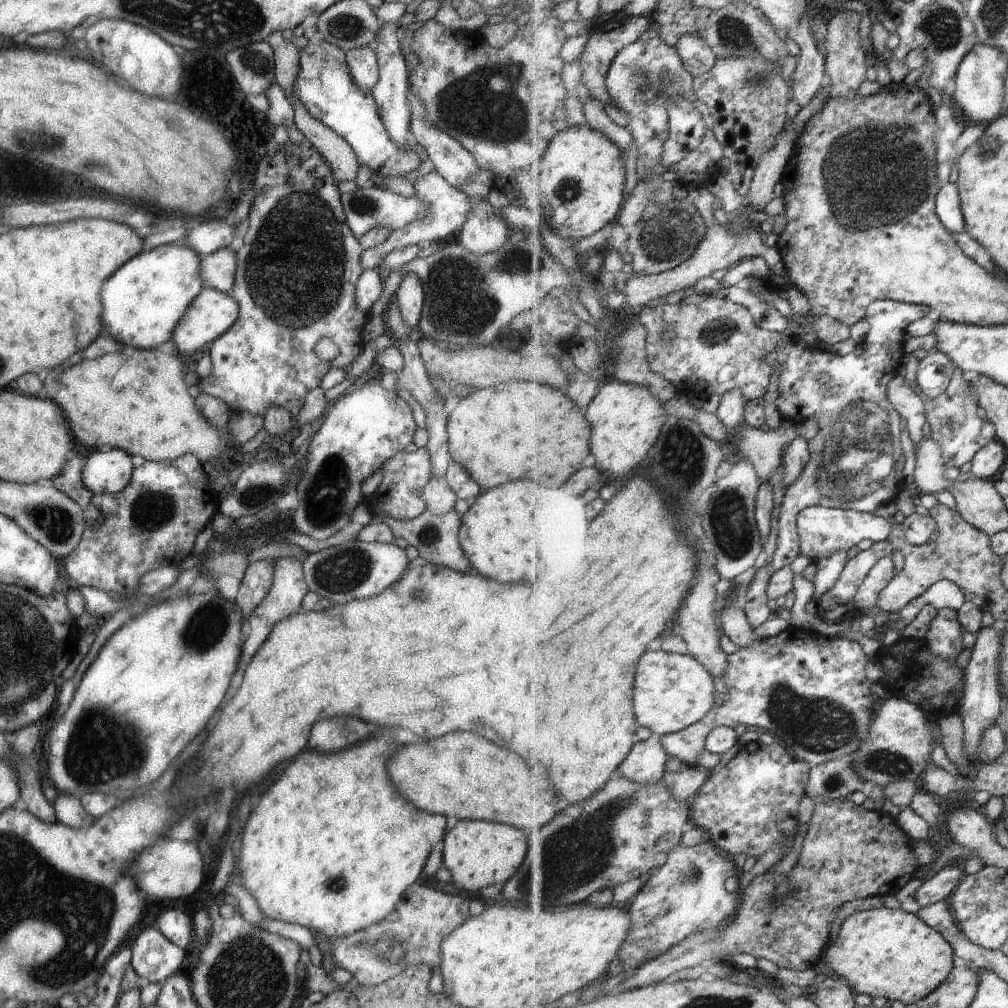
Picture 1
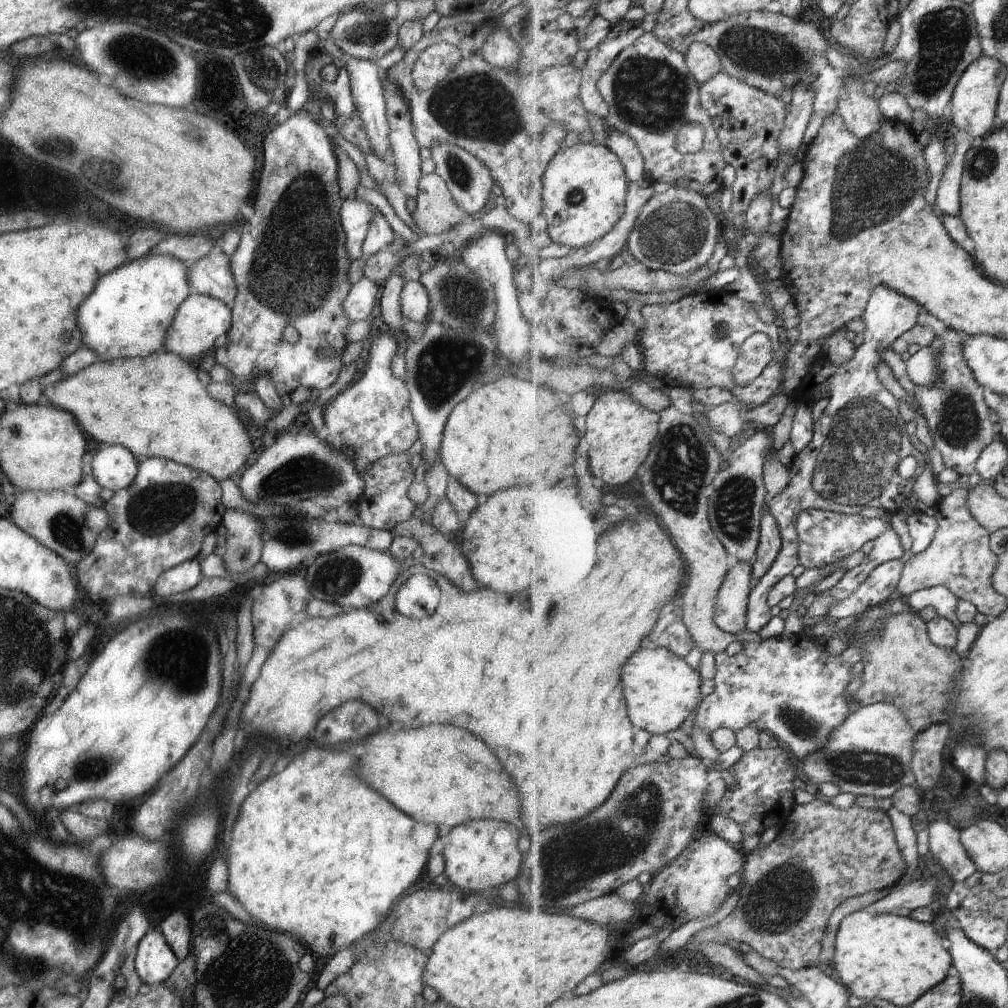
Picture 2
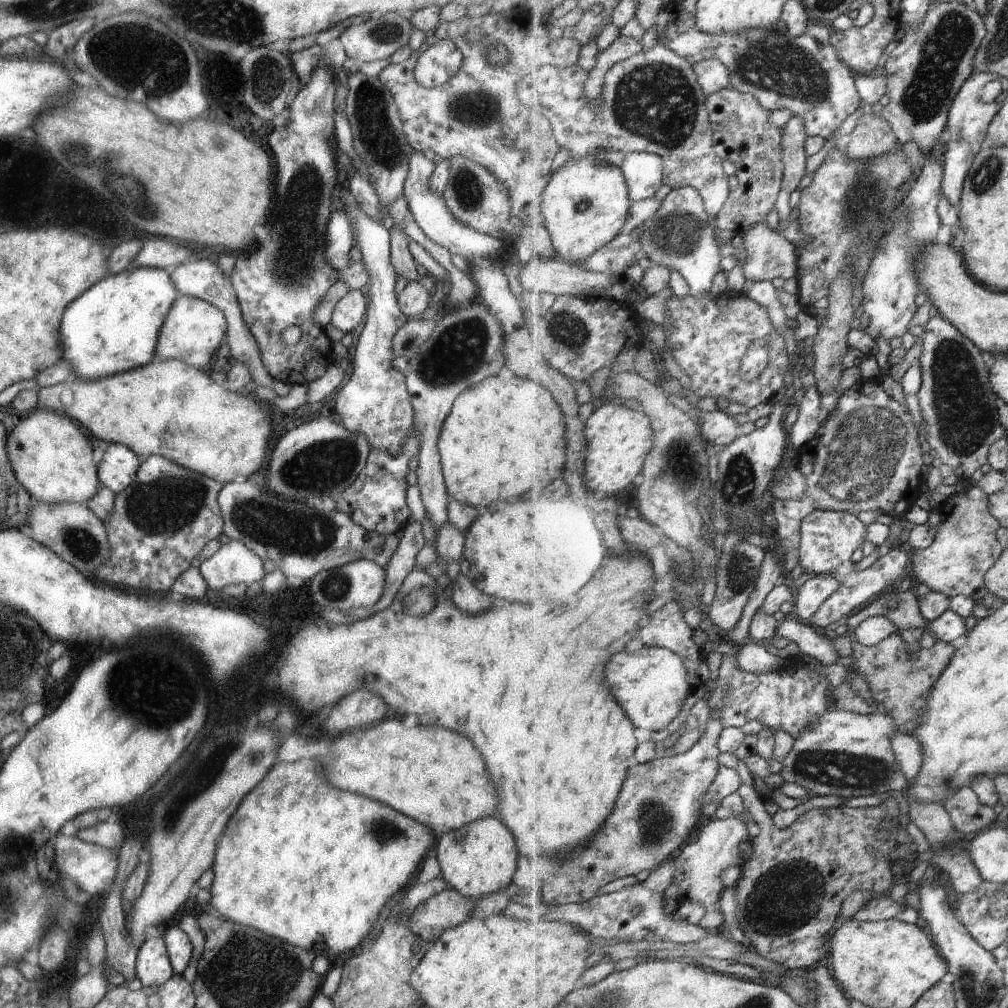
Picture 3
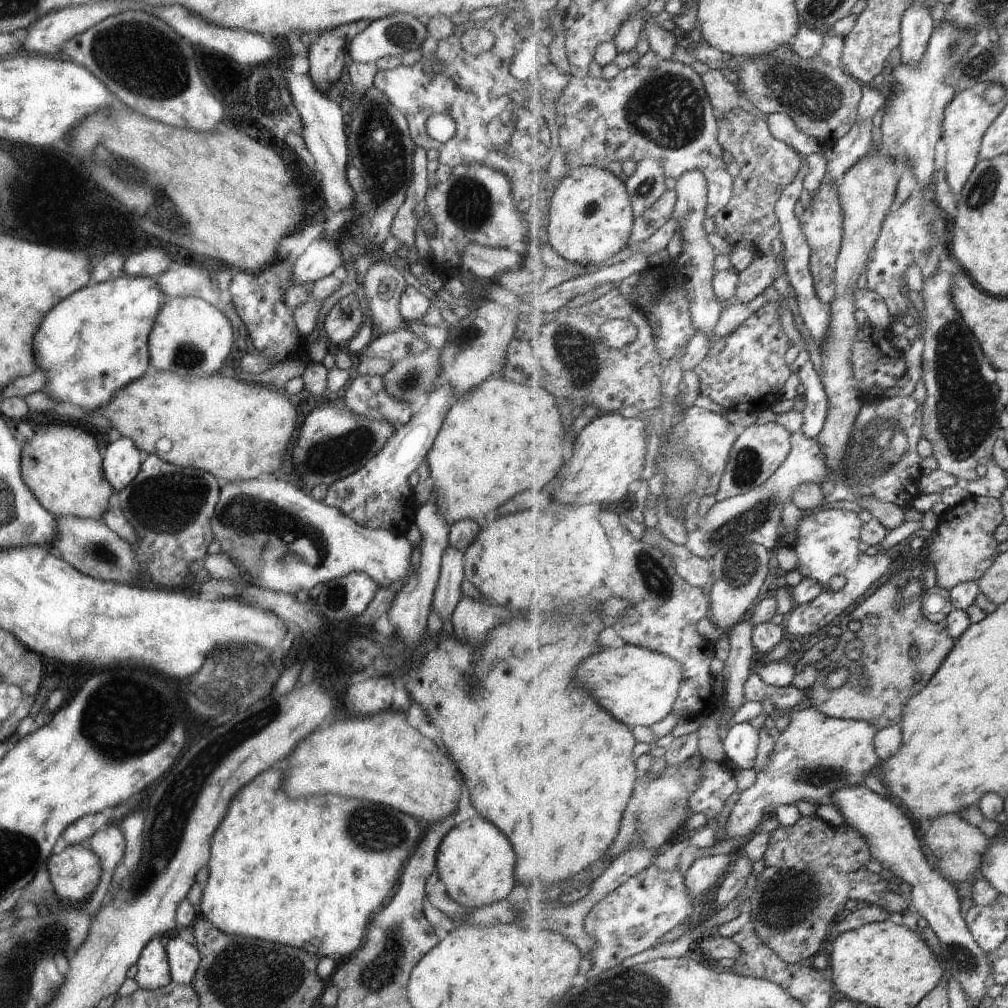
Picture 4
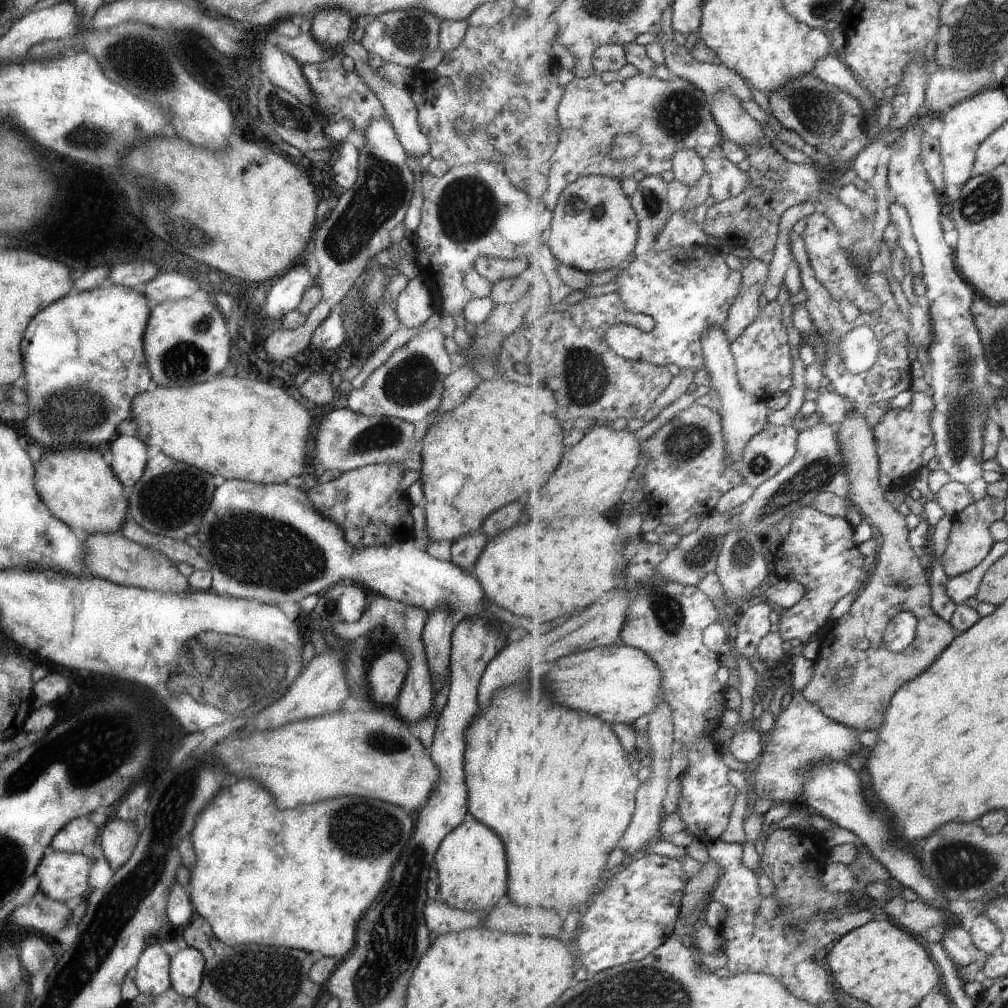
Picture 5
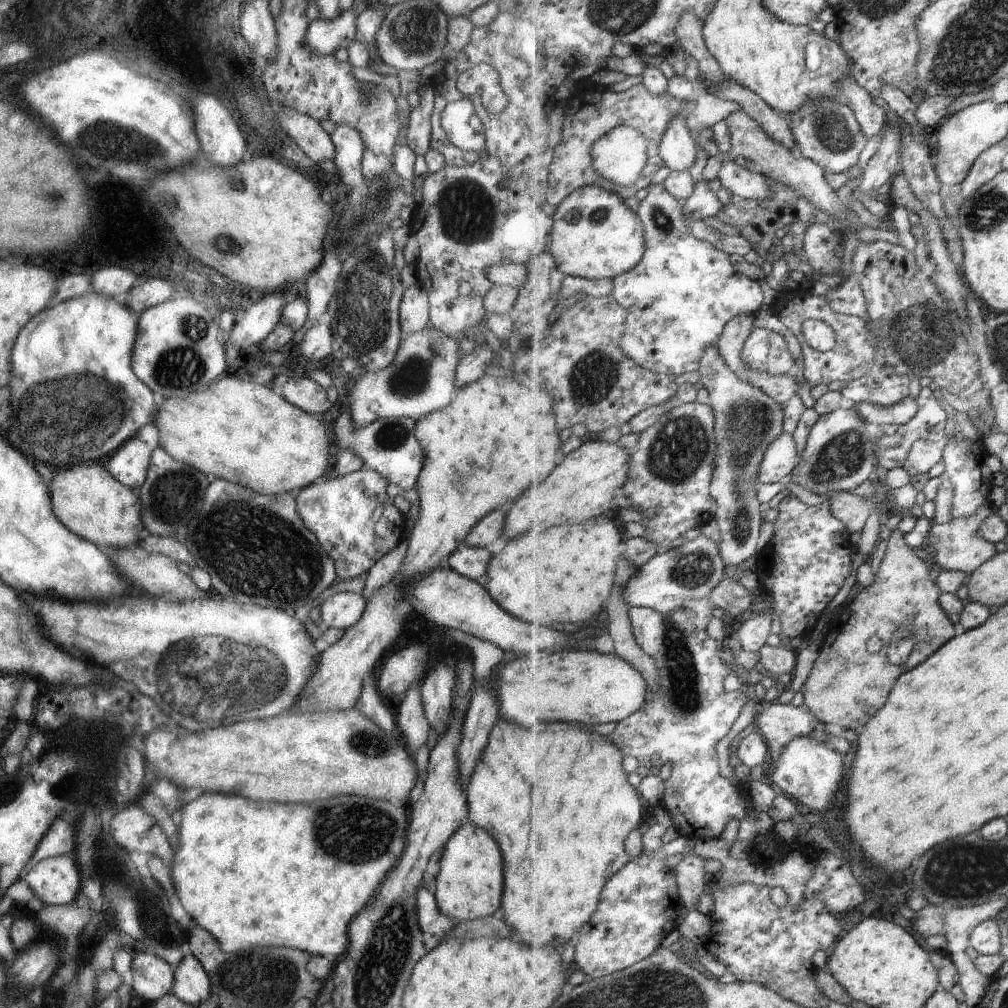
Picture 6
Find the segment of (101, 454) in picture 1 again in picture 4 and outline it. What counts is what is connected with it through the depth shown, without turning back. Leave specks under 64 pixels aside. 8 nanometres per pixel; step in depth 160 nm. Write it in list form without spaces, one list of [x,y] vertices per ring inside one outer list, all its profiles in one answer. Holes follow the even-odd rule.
[[[120,437],[105,448],[103,473],[115,491],[122,490],[135,478],[141,467],[139,450],[129,438]]]

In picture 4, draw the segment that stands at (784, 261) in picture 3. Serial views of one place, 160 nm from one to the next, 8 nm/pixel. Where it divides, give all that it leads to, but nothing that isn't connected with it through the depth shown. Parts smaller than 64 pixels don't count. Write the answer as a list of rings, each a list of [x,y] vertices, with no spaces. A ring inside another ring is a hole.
[[[773,252],[757,254],[753,264],[740,273],[740,285],[737,286],[736,300],[751,304],[755,298],[765,293],[777,277],[786,274],[783,258],[777,260]]]

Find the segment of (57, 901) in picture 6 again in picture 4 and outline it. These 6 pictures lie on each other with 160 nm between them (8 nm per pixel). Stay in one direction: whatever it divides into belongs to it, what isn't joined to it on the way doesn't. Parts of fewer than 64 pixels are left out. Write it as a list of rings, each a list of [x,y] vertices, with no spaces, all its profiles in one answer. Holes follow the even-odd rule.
[[[81,844],[66,845],[59,854],[50,854],[45,870],[58,899],[80,901],[91,895],[101,875],[99,858]]]

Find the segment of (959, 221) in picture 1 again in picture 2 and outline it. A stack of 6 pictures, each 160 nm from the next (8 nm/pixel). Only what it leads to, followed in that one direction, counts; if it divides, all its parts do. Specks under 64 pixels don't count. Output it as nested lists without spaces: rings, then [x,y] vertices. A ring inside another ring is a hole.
[[[962,145],[955,147],[954,152],[949,155],[947,170],[938,189],[937,205],[950,216],[961,215],[960,192],[969,149]]]

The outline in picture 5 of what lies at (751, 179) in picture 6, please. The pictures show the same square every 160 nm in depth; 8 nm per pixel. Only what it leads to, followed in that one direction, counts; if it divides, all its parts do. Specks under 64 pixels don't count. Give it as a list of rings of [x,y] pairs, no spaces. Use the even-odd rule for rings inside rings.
[[[638,73],[632,78],[626,80],[617,78],[615,82],[605,84],[598,74],[591,74],[588,78],[566,75],[563,90],[564,96],[558,107],[556,127],[551,137],[541,144],[542,153],[538,159],[541,174],[545,174],[545,178],[549,178],[547,182],[551,182],[547,186],[547,194],[545,194],[545,204],[549,206],[549,210],[557,208],[559,198],[565,188],[579,178],[597,175],[622,181],[634,178],[637,171],[642,171],[646,176],[660,175],[670,168],[673,156],[683,148],[695,150],[703,158],[706,172],[711,174],[712,179],[710,194],[716,202],[741,196],[749,186],[751,176],[748,172],[743,172],[737,164],[728,160],[727,156],[723,154],[721,144],[725,136],[713,117],[712,110],[709,110],[705,92],[701,92],[699,88],[695,87],[695,84],[688,80],[671,75],[670,79],[663,81],[654,76]],[[619,134],[637,134],[641,138],[643,148],[638,156],[625,158],[625,160],[615,160],[613,156],[609,156],[609,150],[613,148],[615,138]]]

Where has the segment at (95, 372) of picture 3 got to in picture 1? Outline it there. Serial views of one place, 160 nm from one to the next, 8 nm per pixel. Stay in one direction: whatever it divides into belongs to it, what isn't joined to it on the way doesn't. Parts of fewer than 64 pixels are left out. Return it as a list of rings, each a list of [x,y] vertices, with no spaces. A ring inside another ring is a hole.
[[[180,243],[159,245],[151,250],[134,254],[125,264],[114,270],[113,274],[110,274],[101,285],[101,334],[114,338],[122,346],[128,346],[130,349],[157,348],[154,346],[167,342],[172,338],[173,329],[185,309],[205,286],[200,277],[199,263],[198,254]]]

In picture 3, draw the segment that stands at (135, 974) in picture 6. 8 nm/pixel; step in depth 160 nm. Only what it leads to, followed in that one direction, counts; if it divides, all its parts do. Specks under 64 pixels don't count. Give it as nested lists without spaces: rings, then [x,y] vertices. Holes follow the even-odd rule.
[[[162,935],[151,937],[139,945],[134,966],[136,978],[143,987],[159,986],[173,976]]]

